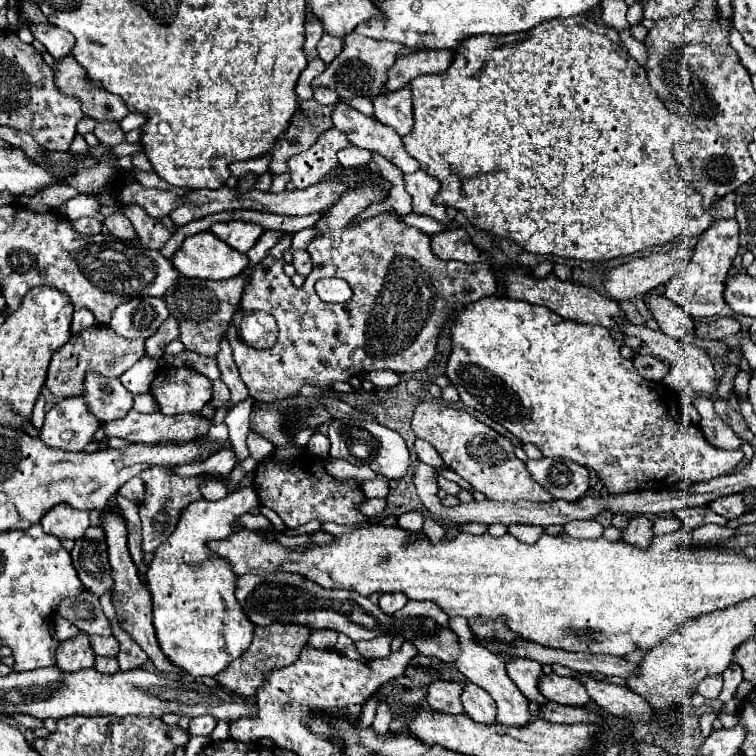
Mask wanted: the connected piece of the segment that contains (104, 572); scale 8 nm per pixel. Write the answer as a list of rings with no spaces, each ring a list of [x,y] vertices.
[[[102,525],[88,527],[86,535],[74,543],[70,555],[86,591],[102,595],[104,591],[112,589],[108,545]]]

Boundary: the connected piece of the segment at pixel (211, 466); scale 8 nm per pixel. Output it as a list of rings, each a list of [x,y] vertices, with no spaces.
[[[218,451],[214,453],[214,457],[206,459],[206,461],[196,461],[190,465],[182,465],[182,467],[172,467],[170,473],[178,475],[178,477],[196,477],[202,473],[230,473],[236,467],[236,457],[232,451]]]

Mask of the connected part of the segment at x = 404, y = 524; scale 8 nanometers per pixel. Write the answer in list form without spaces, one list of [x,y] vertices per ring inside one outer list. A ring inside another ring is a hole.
[[[418,509],[400,515],[398,521],[396,521],[396,527],[404,529],[404,531],[408,531],[408,533],[418,533],[418,531],[422,531],[422,525],[424,525],[424,515],[422,515],[422,511],[418,511]]]

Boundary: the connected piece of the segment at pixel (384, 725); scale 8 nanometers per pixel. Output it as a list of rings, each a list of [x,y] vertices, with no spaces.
[[[381,699],[377,706],[377,711],[375,715],[372,727],[376,729],[377,733],[380,735],[385,735],[389,731],[389,724],[392,721],[392,714],[390,708],[385,699]]]

